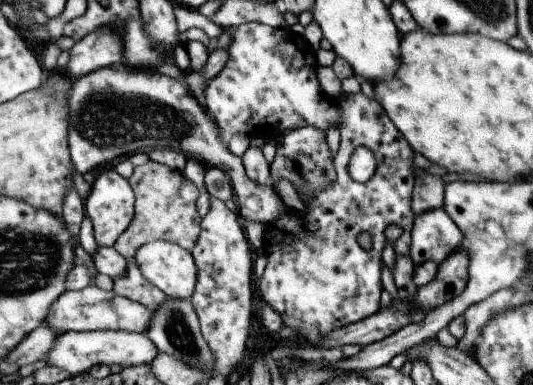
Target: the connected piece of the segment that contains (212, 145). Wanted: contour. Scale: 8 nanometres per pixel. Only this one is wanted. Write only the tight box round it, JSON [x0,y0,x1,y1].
[68,68,289,223]

